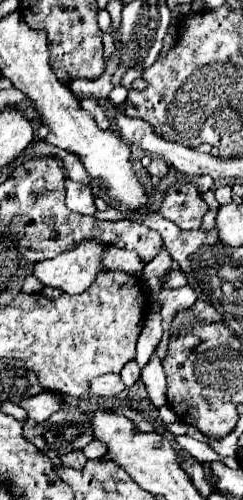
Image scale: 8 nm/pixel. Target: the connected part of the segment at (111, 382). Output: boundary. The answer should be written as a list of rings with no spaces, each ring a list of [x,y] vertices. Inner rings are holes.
[[[99,376],[93,384],[91,384],[91,394],[95,396],[101,396],[101,398],[111,398],[111,396],[117,396],[121,390],[125,388],[121,376]]]

